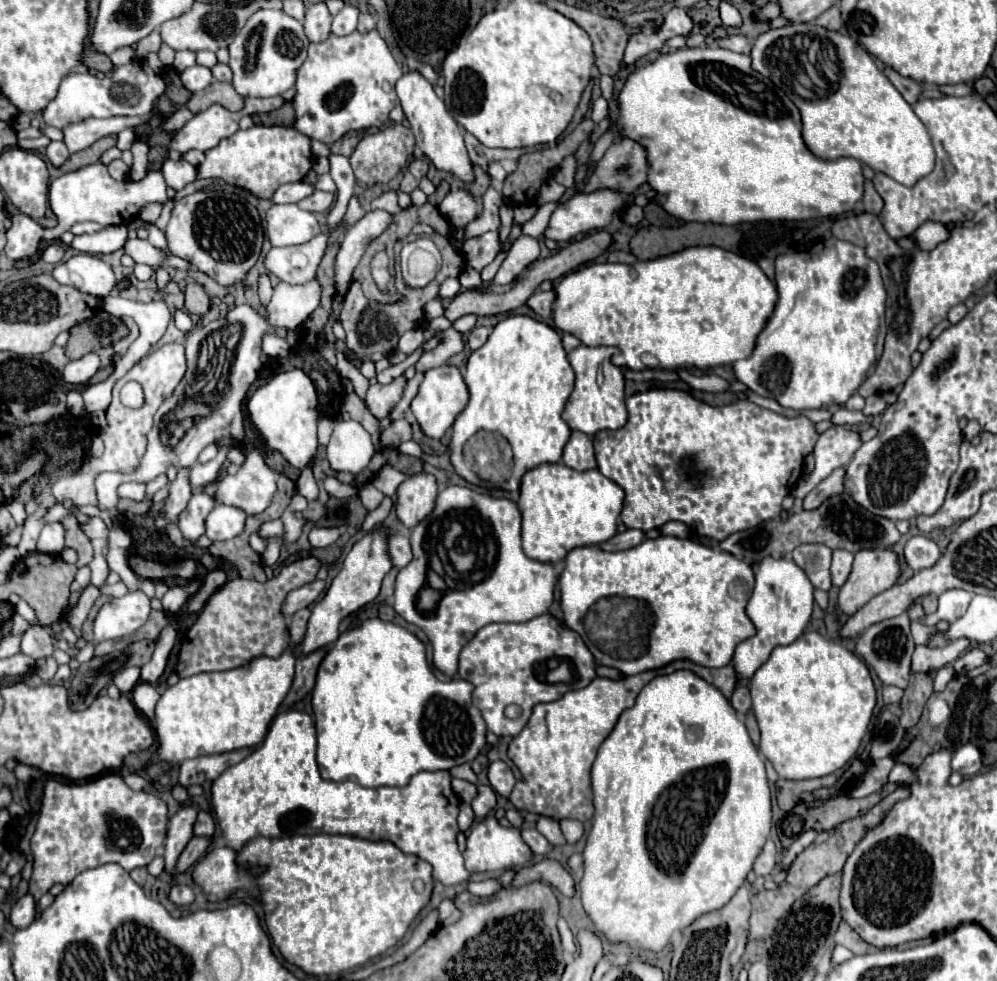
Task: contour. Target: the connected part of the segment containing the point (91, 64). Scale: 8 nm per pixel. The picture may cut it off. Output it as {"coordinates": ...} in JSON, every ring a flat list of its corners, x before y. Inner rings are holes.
{"coordinates":[[92,52,88,54,86,64,88,64,88,68,90,68,90,70,98,70,98,72,104,72,104,74,108,74,108,72,114,68,114,64,110,62,110,58,108,58,108,56,92,54]]}

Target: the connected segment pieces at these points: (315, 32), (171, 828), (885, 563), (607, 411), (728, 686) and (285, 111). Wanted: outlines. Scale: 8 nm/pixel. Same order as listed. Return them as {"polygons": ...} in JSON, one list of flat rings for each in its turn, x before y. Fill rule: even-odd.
{"polygons":[[[318,2,306,10,304,30,310,42,324,42,330,36,330,24,332,24,332,14,328,12,324,2]],[[190,806,180,808,168,822,168,834,166,834,166,846,164,846,164,858,166,858,166,870,174,872,174,864,188,844,188,840,194,836,192,828,196,822,196,810]],[[864,548,854,554,852,574,840,588,838,606,844,614,854,614,876,594,892,588,900,580,898,554,888,548]],[[578,346,568,354,576,380,562,418,566,424,572,424,572,430,580,430,592,436,600,430,618,430,626,424,624,374,622,374,622,368,610,362,612,354,614,354,614,348,608,348,608,346,596,346,596,348],[600,368,602,368,602,378,600,378]],[[680,660,680,662,670,664,668,672,680,670,680,668,686,668,686,670,694,672,696,676,700,676,702,680,706,680,708,684,718,688,728,700,730,700,730,696,734,694,736,686,738,686,738,674,734,670,734,664,728,664,724,668,704,668,704,666,698,666,694,662,690,662,690,660]],[[284,102,282,108,278,108,278,110,268,114,268,124,286,124,286,126,292,126,294,120,296,120,296,112,294,112,292,102]]]}

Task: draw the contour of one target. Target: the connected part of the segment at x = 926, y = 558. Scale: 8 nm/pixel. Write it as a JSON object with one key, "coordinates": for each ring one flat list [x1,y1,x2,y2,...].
{"coordinates":[[914,536,906,542,906,548,904,548,904,558,908,562,908,566,914,570,914,572,920,572,920,570,926,570,926,568,932,568,938,558,940,558,940,548,936,542,932,542,930,538,926,536]]}

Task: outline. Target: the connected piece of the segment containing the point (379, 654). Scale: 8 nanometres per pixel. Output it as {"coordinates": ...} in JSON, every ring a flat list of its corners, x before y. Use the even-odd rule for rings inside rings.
{"coordinates":[[380,618,374,620,366,620,362,622,362,626,348,630,344,634,340,634,340,638,336,640,336,644,328,650,328,654,324,656,318,676,316,676,316,686,312,692,312,710,314,710,314,720,316,720,316,730,318,730,318,752,316,752,316,760,318,760,318,768,320,774,328,780,348,780,348,778,356,778,358,784,362,786,406,786,408,780,418,774,420,770,450,770,454,766,472,762,478,752,486,746,486,724,482,720,482,714,478,712,478,708,474,708,470,694,472,694,474,686,466,680,454,680,454,682,440,682,432,670,428,668,426,662,426,648,424,644,406,628,392,624,392,622,384,622]]}

